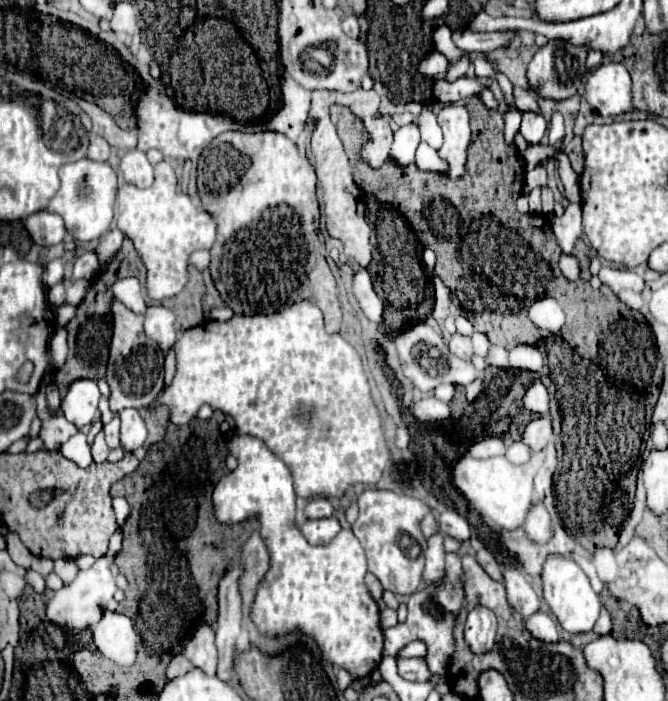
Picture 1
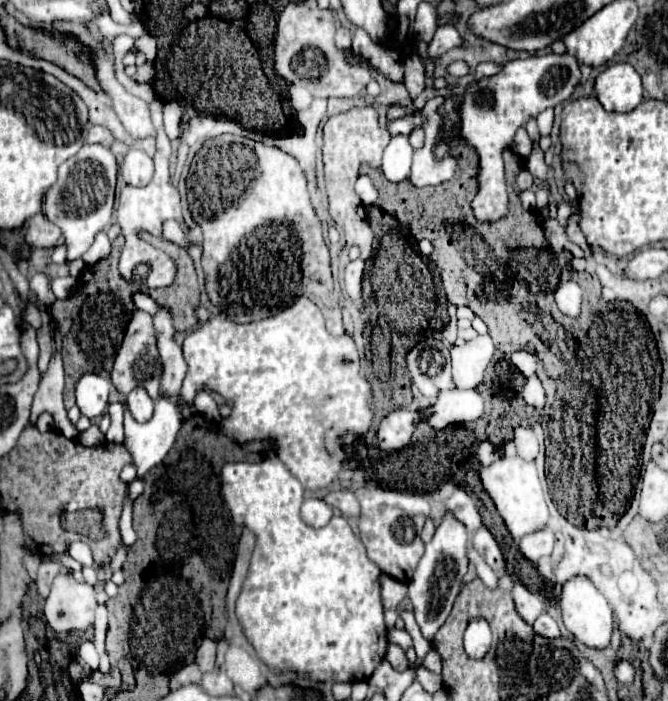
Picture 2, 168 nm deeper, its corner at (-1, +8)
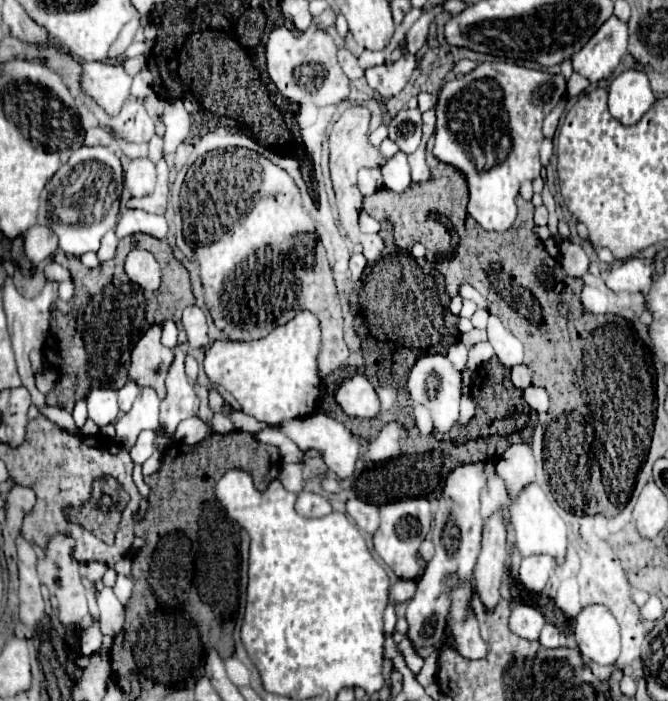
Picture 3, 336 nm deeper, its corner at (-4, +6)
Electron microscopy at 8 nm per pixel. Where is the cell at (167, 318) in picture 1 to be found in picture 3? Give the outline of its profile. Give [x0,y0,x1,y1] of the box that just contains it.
[161,346,199,439]

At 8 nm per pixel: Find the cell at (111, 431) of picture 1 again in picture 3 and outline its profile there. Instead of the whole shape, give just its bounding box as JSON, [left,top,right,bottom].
[119,381,139,413]

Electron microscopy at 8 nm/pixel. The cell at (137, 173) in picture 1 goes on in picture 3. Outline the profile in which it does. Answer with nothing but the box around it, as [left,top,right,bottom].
[125,159,155,197]

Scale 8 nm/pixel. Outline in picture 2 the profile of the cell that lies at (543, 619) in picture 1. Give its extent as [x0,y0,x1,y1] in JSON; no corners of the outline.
[534,613,560,639]

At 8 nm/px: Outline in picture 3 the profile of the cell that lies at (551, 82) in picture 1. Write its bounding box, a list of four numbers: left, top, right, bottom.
[433,63,565,231]

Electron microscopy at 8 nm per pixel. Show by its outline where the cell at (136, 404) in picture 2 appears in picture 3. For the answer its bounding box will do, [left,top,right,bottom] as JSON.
[115,387,161,451]

